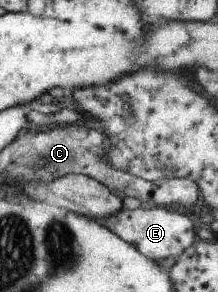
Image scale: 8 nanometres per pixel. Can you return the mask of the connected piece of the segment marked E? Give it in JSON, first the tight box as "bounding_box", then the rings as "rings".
{"bounding_box":[89,207,195,261],"rings":[[[152,207],[149,210],[137,208],[135,210],[123,210],[110,215],[99,221],[89,217],[92,221],[97,221],[100,225],[113,232],[119,239],[135,248],[142,256],[153,261],[169,259],[175,260],[195,241],[195,227],[192,221],[178,209],[166,209],[163,207]]]}

